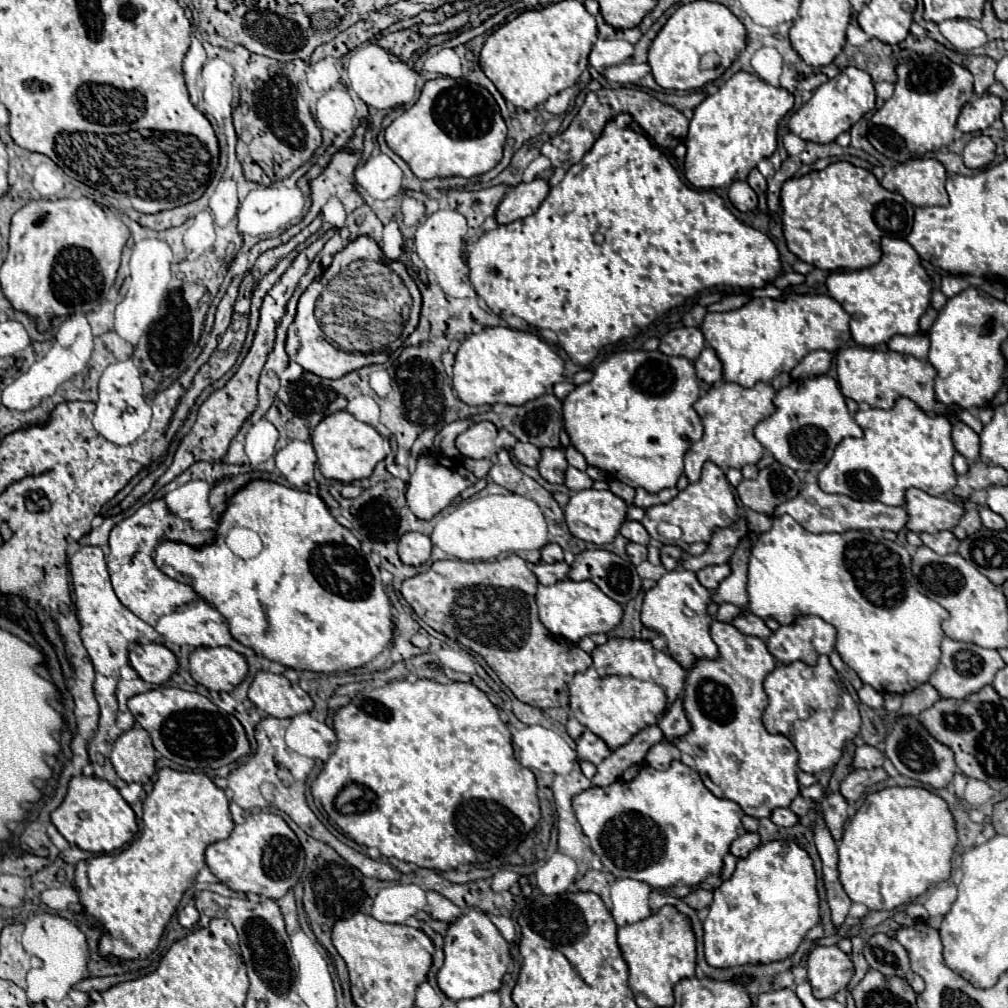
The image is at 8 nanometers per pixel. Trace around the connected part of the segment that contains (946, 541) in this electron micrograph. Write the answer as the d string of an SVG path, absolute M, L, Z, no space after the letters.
M939 531L939 533L921 533L919 535L923 545L927 545L929 549L933 549L939 555L949 555L949 553L957 553L959 541L955 539L955 535L951 531Z

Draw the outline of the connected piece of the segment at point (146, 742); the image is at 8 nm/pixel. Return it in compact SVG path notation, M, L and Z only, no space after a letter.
M143 727L125 731L111 751L111 763L119 779L127 783L147 783L155 773L155 749Z

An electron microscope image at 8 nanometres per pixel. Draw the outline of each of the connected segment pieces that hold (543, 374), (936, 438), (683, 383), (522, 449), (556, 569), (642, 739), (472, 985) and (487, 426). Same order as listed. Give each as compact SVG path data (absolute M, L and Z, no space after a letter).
M487 327L467 337L455 353L453 387L457 397L467 405L523 405L545 393L553 393L553 385L561 381L565 381L561 357L533 333Z
M901 397L891 409L857 411L855 421L863 429L861 439L843 439L831 461L817 475L817 483L825 493L847 495L857 501L881 501L891 507L905 505L905 491L919 487L929 495L945 495L955 485L955 469L951 459L955 447L951 441L951 423L945 417L923 413L913 401Z
M623 351L623 353L617 353L613 357L609 357L607 361L603 361L595 373L593 373L593 379L589 383L583 383L579 387L575 387L567 399L563 401L563 419L565 419L565 429L571 437L571 445L581 451L587 459L589 465L597 467L597 469L603 469L611 475L615 475L619 481L631 485L631 487L643 487L647 489L649 493L659 493L661 489L667 489L667 487L675 487L677 485L677 479L683 475L683 457L687 453L687 449L701 439L703 435L703 425L701 425L701 419L699 415L695 413L693 409L693 403L699 399L700 396L700 387L699 379L695 375L695 367L691 361L683 359L683 357L667 357L663 355L661 351Z
M517 443L513 447L513 453L515 453L517 461L527 465L527 467L537 467L537 463L541 459L541 451L531 443Z
M537 563L533 565L533 573L537 575L541 585L555 585L557 581L567 579L569 565L567 563Z
M651 725L643 731L639 731L627 745L615 749L603 763L597 765L597 775L591 779L593 785L599 787L607 787L615 781L621 779L623 771L635 763L641 763L647 755L647 749L651 749L651 745L661 743L663 731L657 725Z
M477 909L463 913L455 923L449 925L443 949L445 963L437 973L437 985L451 1001L479 997L487 991L497 991L501 987L503 975L511 961L509 943L503 939L487 913Z
M483 421L483 423L473 423L467 431L463 431L457 437L455 445L463 457L493 459L497 453L495 437L497 437L495 425L489 421Z

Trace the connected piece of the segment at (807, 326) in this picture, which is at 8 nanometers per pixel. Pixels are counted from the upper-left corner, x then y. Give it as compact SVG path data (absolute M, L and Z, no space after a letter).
M791 293L787 301L779 303L773 299L751 299L751 303L747 303L741 309L733 309L727 313L707 313L701 331L709 347L715 349L717 357L723 363L723 379L739 383L741 387L753 387L757 381L771 383L771 379L777 377L779 373L789 373L805 357L805 353L811 353L815 349L837 351L843 345L847 345L851 337L849 317L837 301L833 301L831 297L813 297L795 293Z

